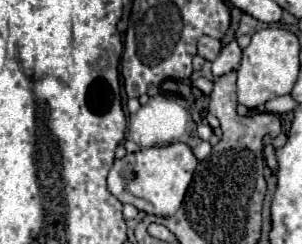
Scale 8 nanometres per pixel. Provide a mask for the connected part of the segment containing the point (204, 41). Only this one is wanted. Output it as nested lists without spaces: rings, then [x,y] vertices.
[[[201,37],[199,39],[199,55],[203,57],[203,59],[207,59],[207,61],[215,61],[215,57],[219,55],[219,51],[221,51],[221,43],[219,43],[219,39],[213,39],[213,37]]]

